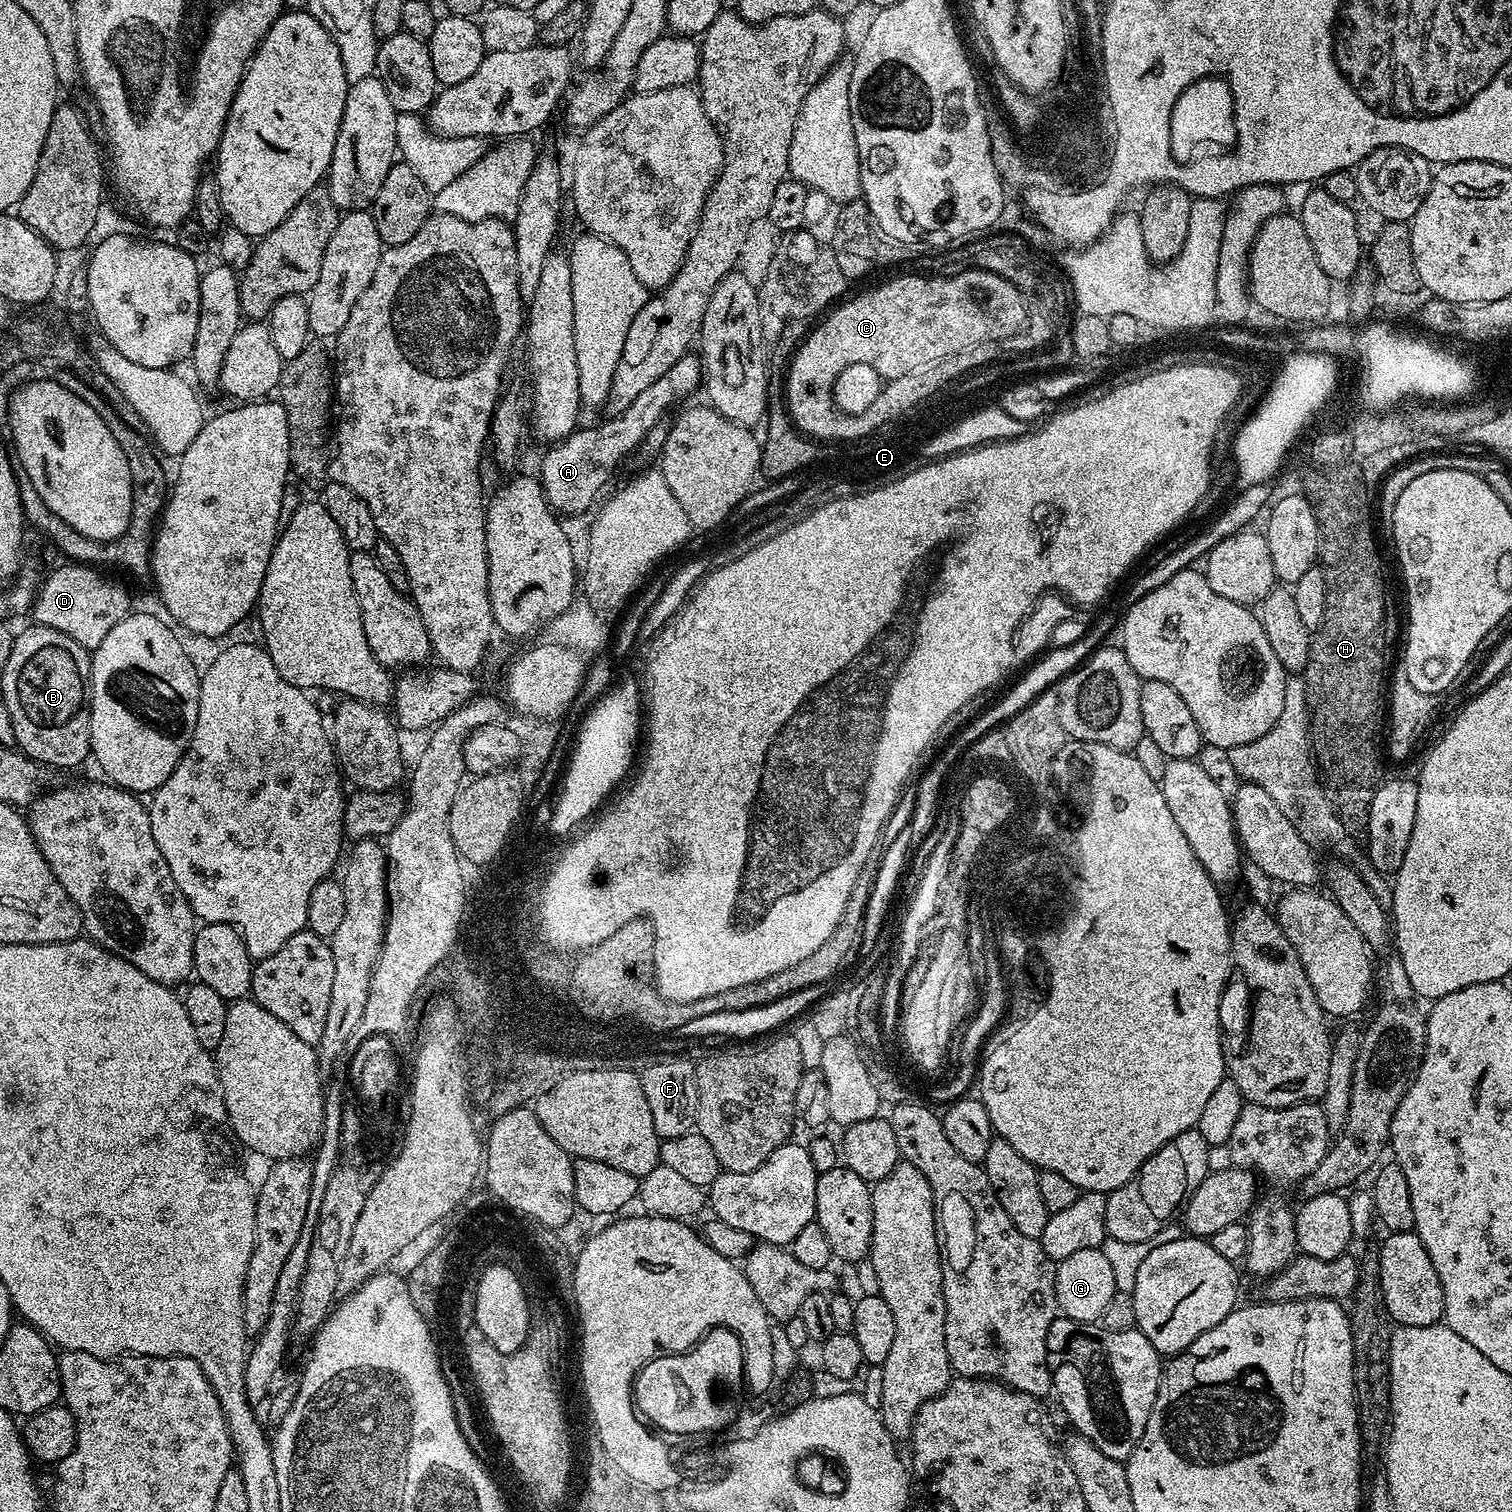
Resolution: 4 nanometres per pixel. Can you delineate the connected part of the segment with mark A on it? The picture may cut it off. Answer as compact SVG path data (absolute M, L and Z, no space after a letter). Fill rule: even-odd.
M689 354L683 356L678 362L674 362L674 366L670 366L670 370L666 370L666 374L662 374L662 378L658 378L658 382L646 386L646 390L642 390L642 394L638 394L638 398L634 398L634 402L630 402L630 406L622 413L621 416L613 416L604 418L597 428L577 427L575 432L564 440L558 440L555 444L547 449L548 453L540 460L540 472L538 471L538 479L540 485L544 487L544 493L548 499L548 505L552 507L552 511L564 516L580 516L596 499L600 496L600 491L608 484L608 479L616 472L616 467L631 454L635 448L639 449L644 443L644 439L648 433L665 419L668 408L675 406L679 400L684 400L692 391L699 389L702 384L702 369L699 359L695 355Z

